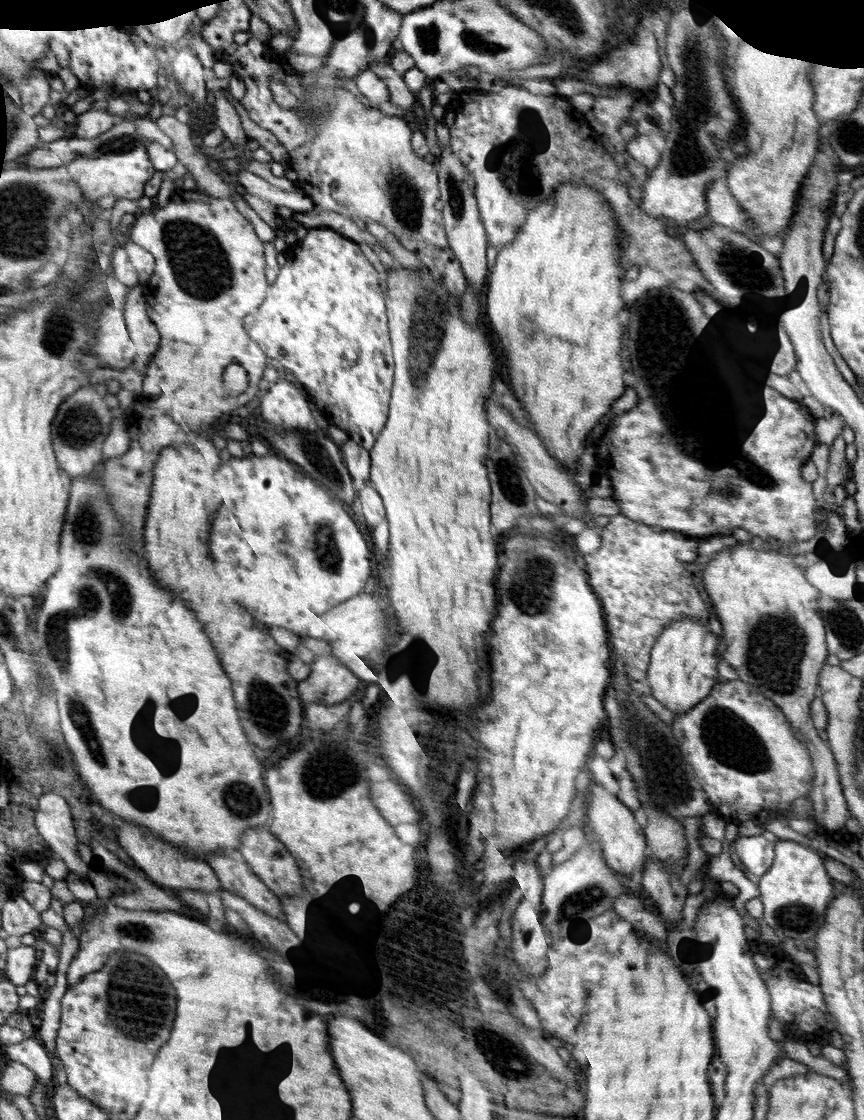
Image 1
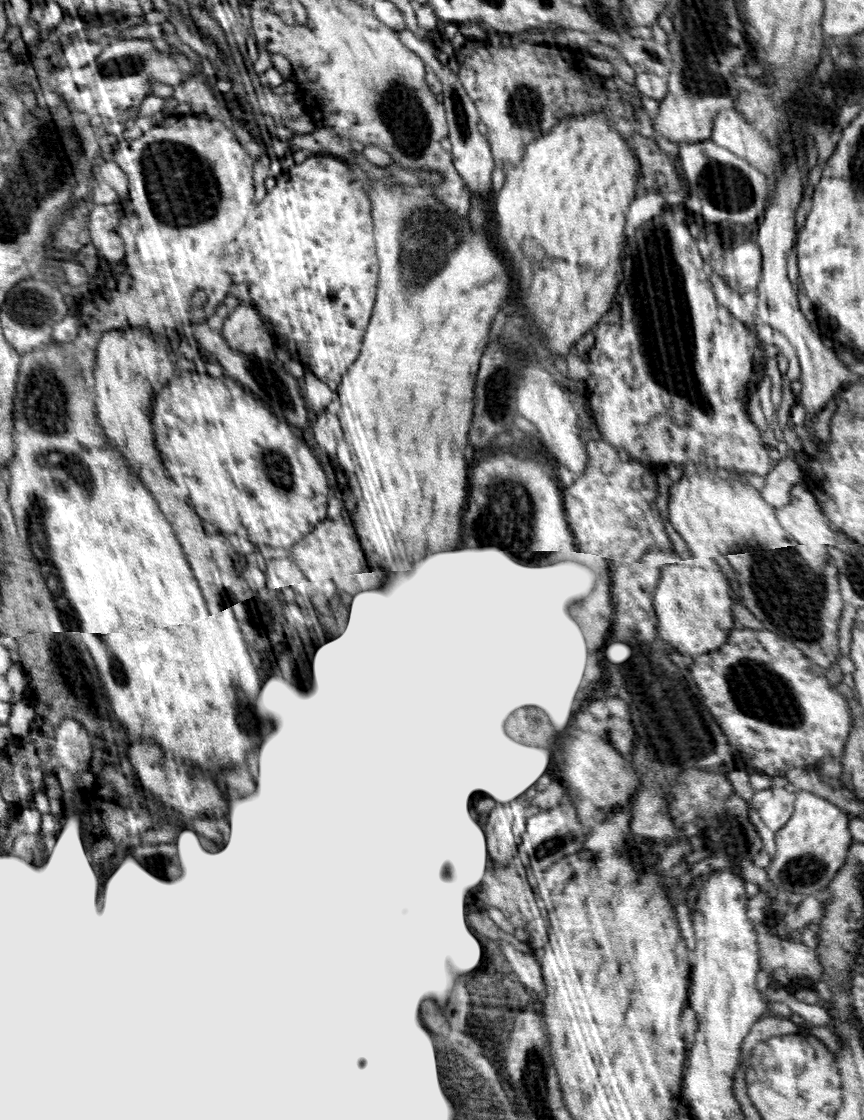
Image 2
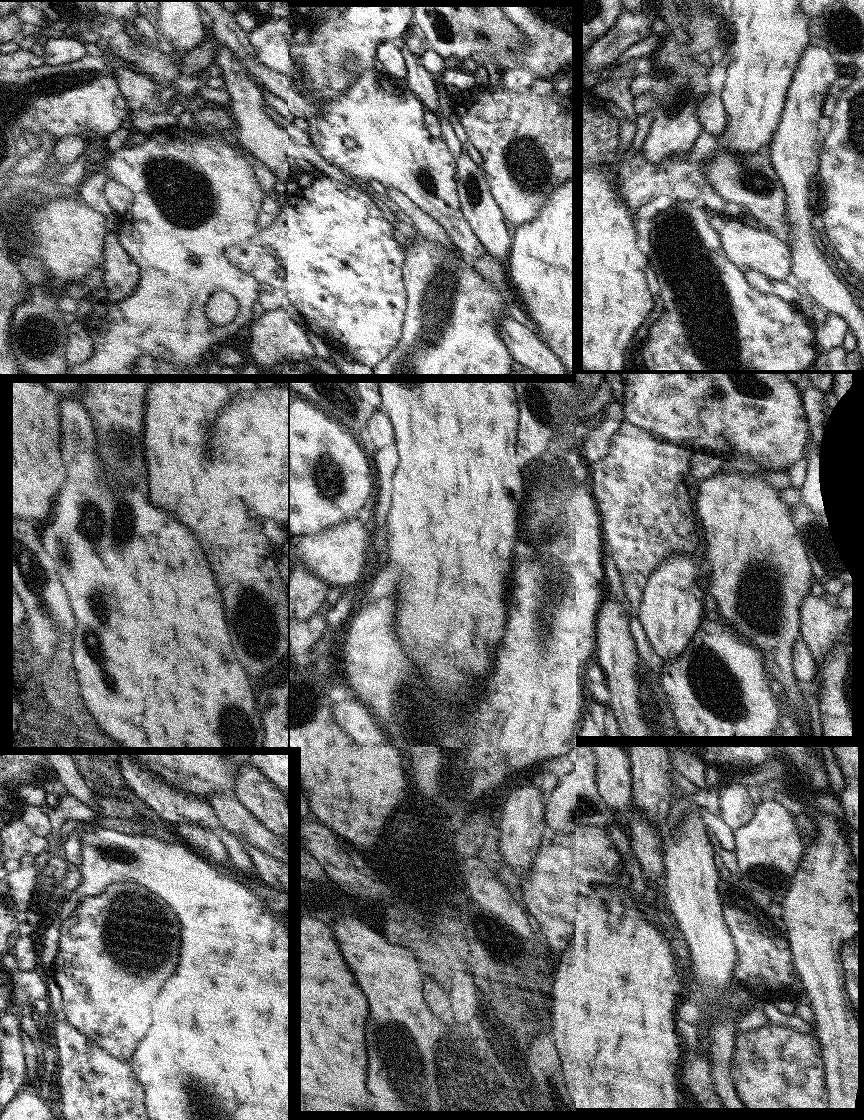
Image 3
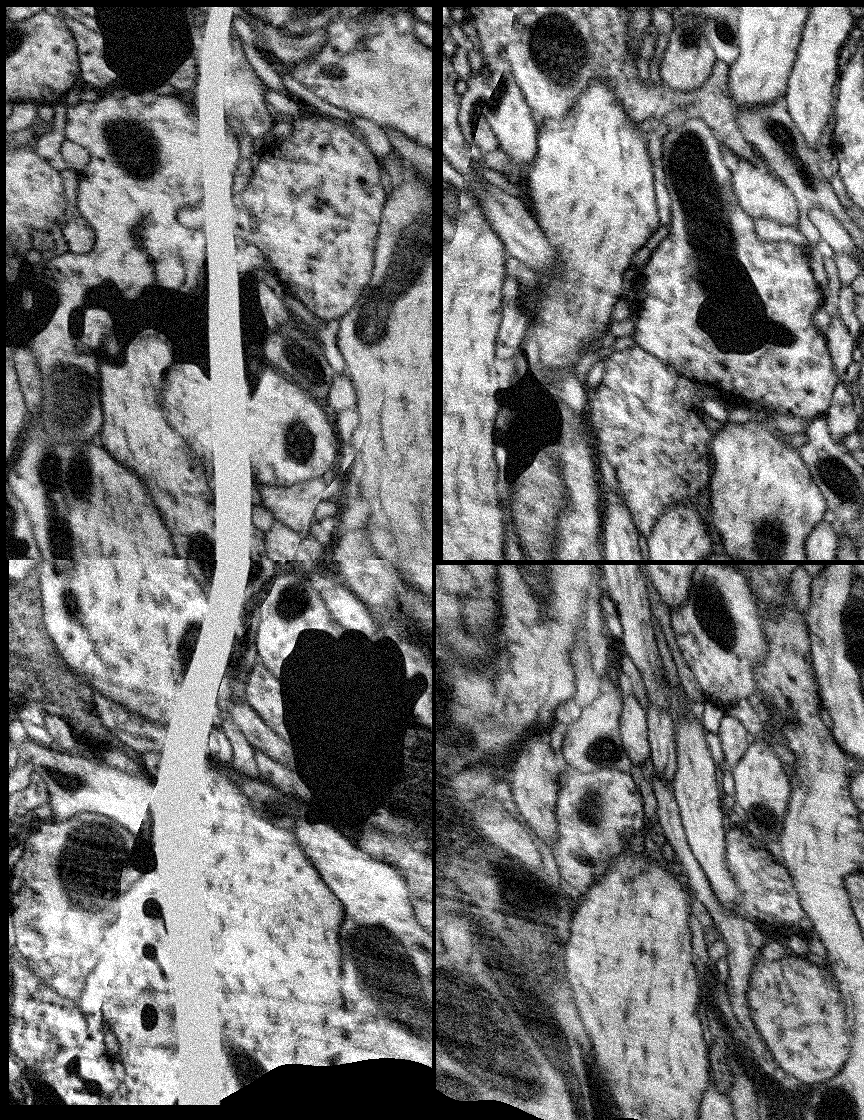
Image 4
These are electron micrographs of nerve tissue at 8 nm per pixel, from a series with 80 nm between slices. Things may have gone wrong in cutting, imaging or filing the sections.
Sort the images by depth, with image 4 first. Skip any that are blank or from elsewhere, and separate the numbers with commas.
4, 3, 1, 2

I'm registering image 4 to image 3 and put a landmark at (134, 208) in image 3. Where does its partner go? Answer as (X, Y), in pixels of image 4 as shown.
(88, 163)

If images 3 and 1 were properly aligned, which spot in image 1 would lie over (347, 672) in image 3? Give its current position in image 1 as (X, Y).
(374, 755)

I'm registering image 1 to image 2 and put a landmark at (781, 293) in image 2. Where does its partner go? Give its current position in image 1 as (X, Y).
(823, 368)

